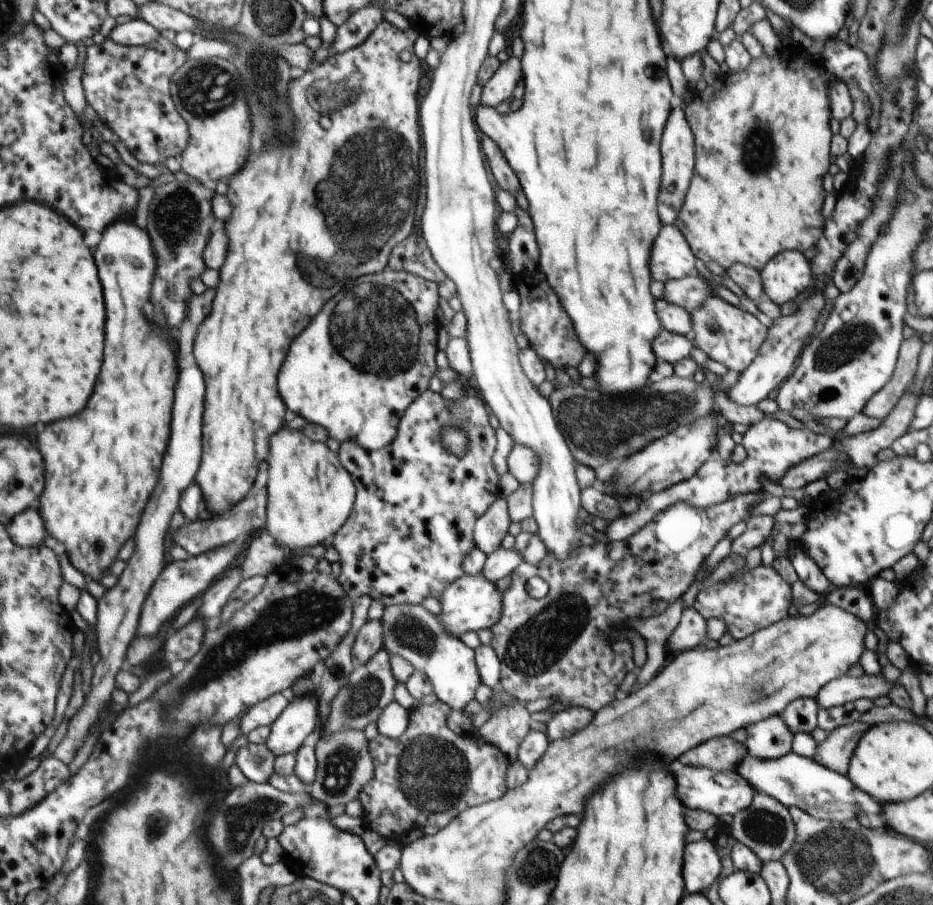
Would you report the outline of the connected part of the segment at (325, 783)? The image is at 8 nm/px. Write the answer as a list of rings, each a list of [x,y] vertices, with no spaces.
[[[348,729],[323,735],[316,742],[318,759],[316,782],[310,787],[311,795],[327,808],[349,804],[358,799],[359,792],[372,778],[373,764],[368,752],[368,741],[361,730]]]

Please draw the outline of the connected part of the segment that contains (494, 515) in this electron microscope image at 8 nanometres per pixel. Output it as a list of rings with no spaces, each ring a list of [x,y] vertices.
[[[495,500],[474,525],[474,548],[487,555],[498,550],[510,524],[506,500]]]

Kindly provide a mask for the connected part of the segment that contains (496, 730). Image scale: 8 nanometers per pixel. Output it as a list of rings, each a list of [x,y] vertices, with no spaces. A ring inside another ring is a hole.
[[[517,700],[510,701],[491,716],[477,731],[482,740],[489,741],[508,760],[516,760],[517,748],[530,732],[530,714]]]

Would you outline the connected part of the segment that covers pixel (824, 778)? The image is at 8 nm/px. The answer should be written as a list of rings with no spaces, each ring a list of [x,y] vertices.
[[[746,752],[733,771],[742,776],[754,788],[756,794],[766,794],[787,808],[803,809],[803,812],[810,813],[817,819],[842,823],[856,818],[857,812],[880,812],[880,804],[859,790],[846,775],[840,775],[812,758],[793,752],[776,759],[760,759]]]

